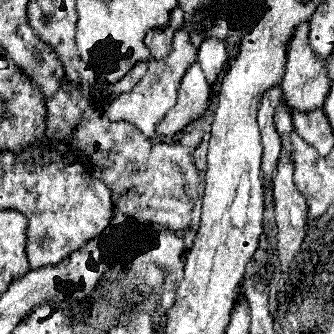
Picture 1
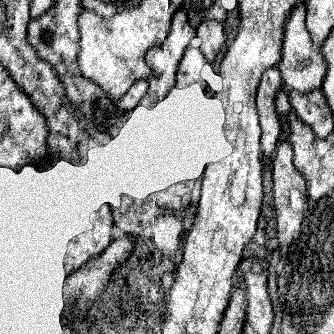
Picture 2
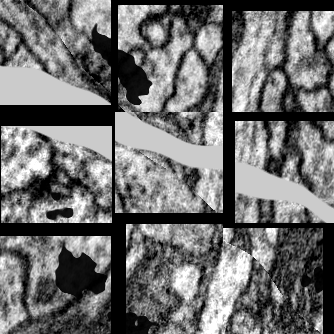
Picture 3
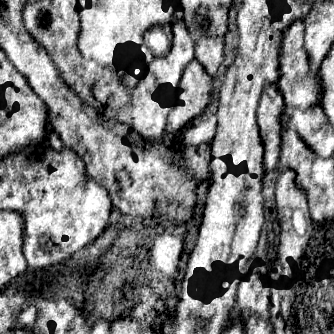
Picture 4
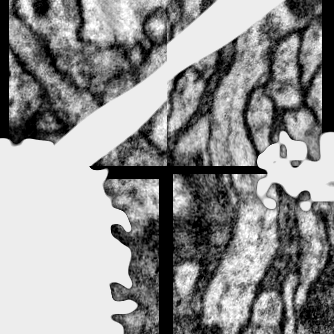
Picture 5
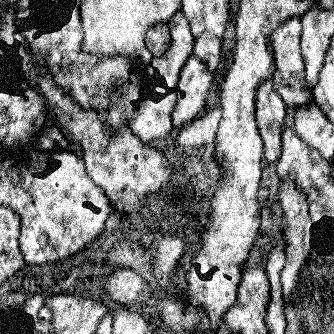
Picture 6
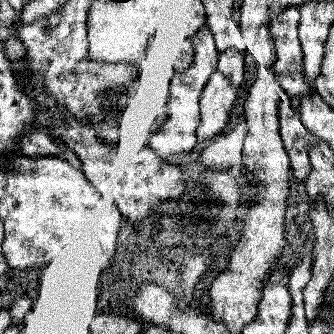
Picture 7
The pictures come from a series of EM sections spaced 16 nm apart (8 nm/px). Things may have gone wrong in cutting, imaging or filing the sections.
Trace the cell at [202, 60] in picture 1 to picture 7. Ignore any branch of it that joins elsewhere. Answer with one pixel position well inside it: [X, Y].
[231, 63]

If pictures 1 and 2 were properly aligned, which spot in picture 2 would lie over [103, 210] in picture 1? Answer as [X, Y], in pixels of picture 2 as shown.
[104, 228]

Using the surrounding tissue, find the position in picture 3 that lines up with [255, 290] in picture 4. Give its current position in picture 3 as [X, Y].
[247, 325]

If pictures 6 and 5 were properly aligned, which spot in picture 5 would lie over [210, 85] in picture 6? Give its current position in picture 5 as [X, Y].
[203, 91]

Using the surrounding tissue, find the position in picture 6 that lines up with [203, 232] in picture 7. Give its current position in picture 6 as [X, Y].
[178, 215]

